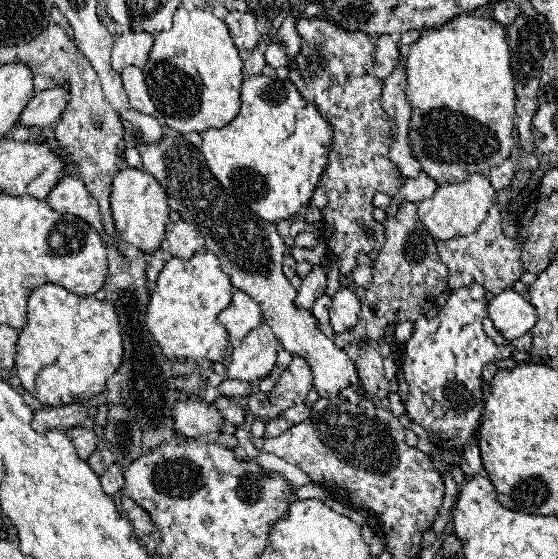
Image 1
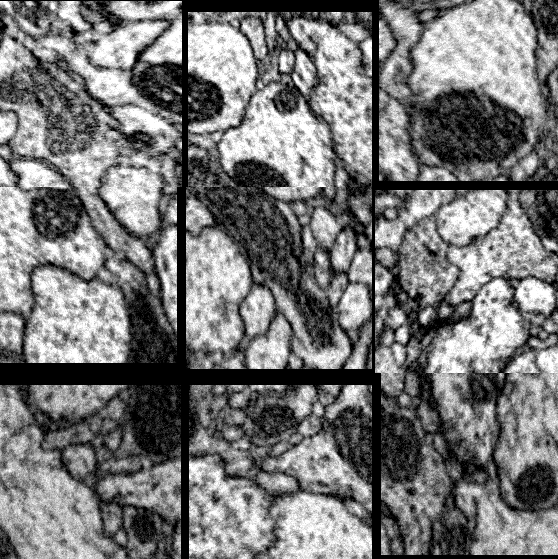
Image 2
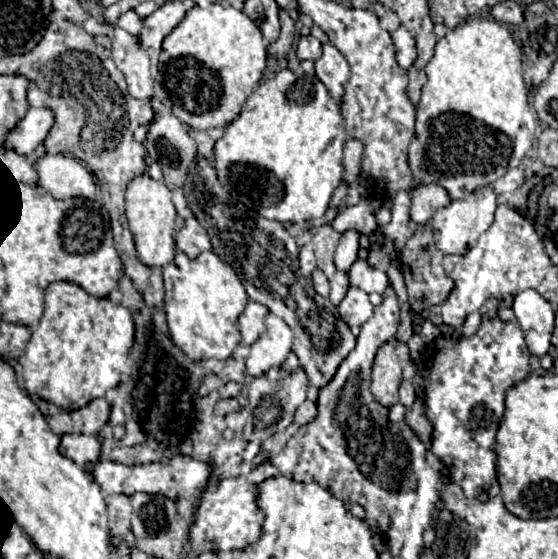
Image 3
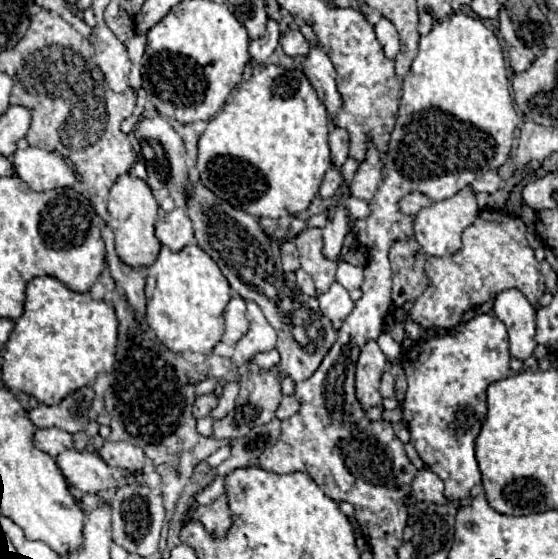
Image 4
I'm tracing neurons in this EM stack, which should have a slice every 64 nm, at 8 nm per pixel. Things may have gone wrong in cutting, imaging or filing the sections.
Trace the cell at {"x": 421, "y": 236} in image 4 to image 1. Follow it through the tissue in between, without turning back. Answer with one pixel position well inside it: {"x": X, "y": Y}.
{"x": 457, "y": 209}

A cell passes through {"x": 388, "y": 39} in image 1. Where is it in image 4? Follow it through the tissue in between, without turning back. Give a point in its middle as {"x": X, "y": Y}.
{"x": 387, "y": 34}

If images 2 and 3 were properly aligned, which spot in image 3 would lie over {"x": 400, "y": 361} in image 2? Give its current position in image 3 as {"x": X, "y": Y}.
{"x": 403, "y": 361}

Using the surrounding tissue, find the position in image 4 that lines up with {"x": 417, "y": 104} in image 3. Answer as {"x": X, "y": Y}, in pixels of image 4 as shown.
{"x": 401, "y": 101}

